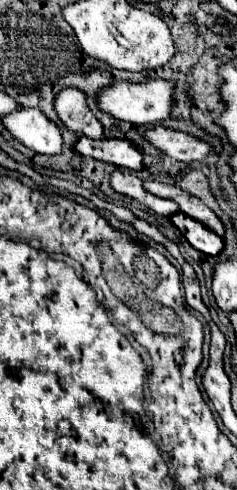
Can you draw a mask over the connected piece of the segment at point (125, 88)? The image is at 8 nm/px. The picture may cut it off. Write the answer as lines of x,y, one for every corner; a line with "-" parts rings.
149,80
143,84
131,84
131,82
119,82
113,84
109,88
105,88
99,96
97,96
97,104
103,112
113,114
119,120
131,122
135,126
145,126
145,124
159,124
165,122
167,118
171,118
171,110
173,110
173,94
177,90
177,82
175,80

